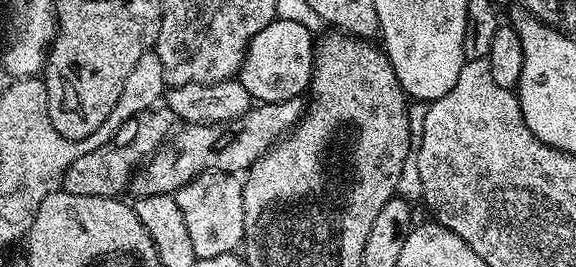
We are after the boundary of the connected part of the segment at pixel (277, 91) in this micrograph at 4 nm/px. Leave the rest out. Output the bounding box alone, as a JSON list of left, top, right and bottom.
[237,18,314,104]

